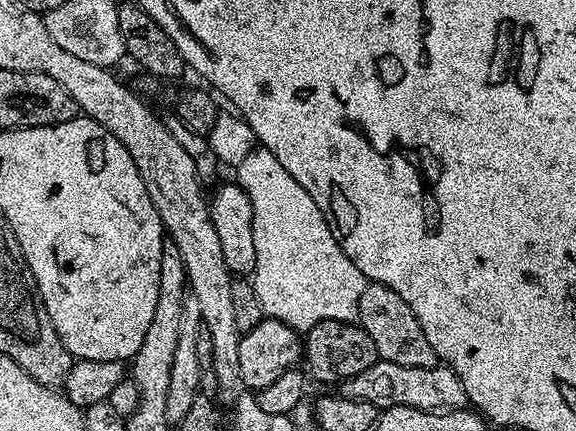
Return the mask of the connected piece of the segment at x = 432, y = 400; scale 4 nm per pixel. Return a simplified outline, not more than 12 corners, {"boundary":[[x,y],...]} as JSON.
{"boundary":[[379,361],[341,384],[379,409],[465,408],[464,385],[445,365]]}

